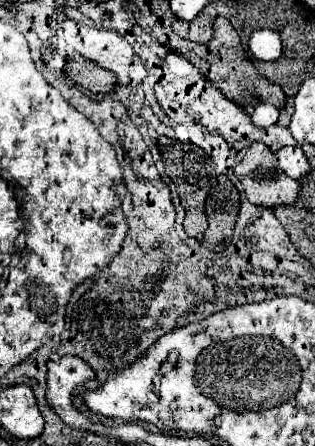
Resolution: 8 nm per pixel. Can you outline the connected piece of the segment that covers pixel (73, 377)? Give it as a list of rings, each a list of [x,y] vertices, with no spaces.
[[[60,357],[58,361],[48,361],[48,377],[46,377],[46,401],[48,405],[58,413],[58,417],[72,429],[82,429],[82,415],[76,413],[76,409],[72,407],[72,393],[78,385],[82,385],[84,381],[88,381],[90,377],[94,377],[94,371],[90,367],[86,367],[86,363],[78,357]]]

